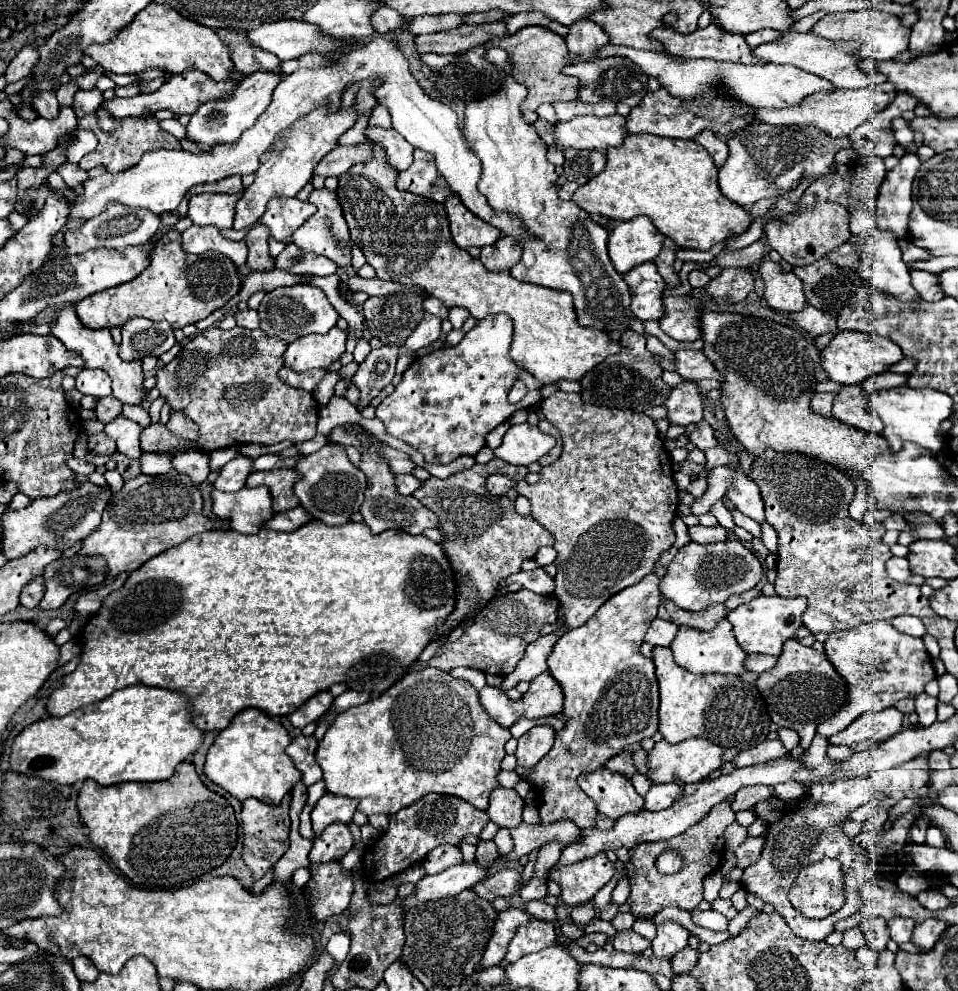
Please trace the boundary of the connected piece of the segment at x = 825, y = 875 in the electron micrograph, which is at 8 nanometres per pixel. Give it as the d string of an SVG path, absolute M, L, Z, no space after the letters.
M823 859L801 869L795 879L789 901L803 915L827 917L843 905L843 871L841 865L833 859Z

